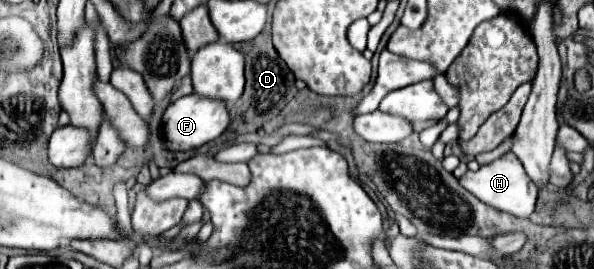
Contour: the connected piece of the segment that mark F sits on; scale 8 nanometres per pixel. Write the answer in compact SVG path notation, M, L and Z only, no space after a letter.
M196 93L180 97L178 101L170 103L162 115L162 125L164 125L164 147L170 151L188 151L188 149L198 149L216 137L224 133L228 127L230 117L228 117L228 107L222 101L198 97Z

